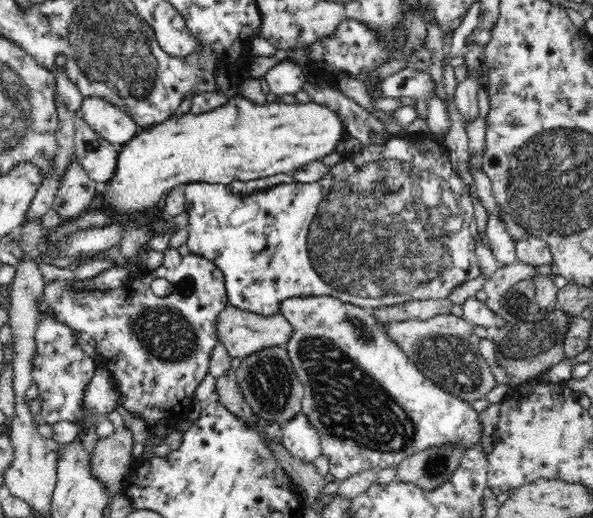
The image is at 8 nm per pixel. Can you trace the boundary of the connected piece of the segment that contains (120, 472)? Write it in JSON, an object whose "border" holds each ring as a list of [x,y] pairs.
{"border":[[[127,428],[99,439],[96,444],[90,460],[92,473],[108,486],[111,496],[123,488],[130,467],[136,461],[131,453],[133,445],[133,434]]]}

